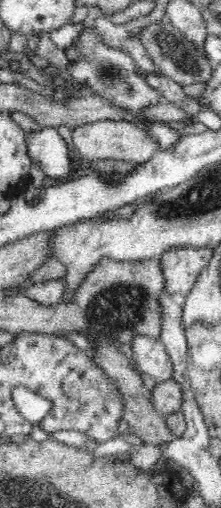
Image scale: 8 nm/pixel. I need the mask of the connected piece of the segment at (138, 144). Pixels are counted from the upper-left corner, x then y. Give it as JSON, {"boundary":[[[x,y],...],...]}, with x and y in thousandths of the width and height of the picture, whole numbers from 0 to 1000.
{"boundary":[[[439,236],[326,256],[326,276],[362,307],[412,317],[557,317],[611,327],[665,321],[719,295],[692,270],[620,246],[557,236]]]}

